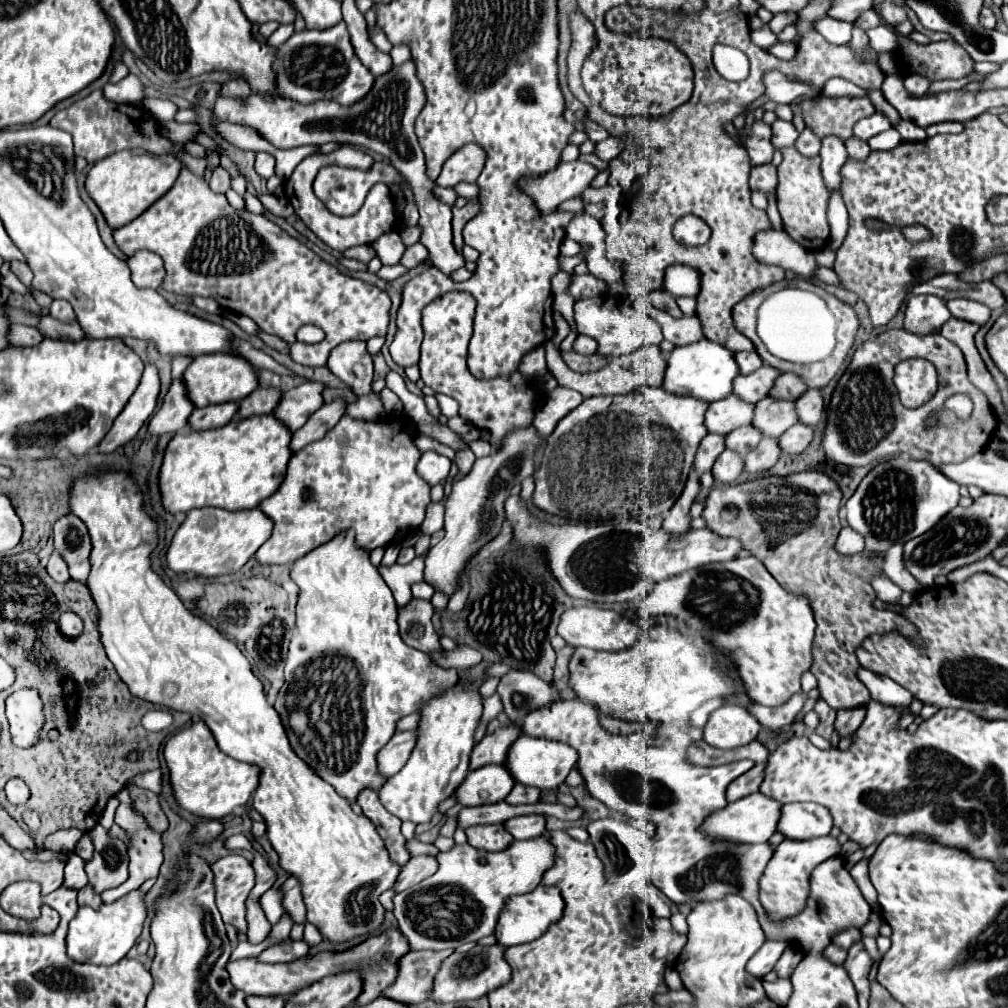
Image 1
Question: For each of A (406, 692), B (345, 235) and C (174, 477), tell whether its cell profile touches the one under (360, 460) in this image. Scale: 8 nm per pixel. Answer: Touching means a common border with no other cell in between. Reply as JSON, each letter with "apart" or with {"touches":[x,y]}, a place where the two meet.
{"A":{"touches":[331,538]},"B":"apart","C":{"touches":[279,484]}}

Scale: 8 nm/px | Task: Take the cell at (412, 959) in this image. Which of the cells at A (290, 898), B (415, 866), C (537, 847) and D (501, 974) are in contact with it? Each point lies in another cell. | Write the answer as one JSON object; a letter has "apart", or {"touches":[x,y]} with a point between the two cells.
{"A":"apart","B":"apart","C":{"touches":[433,949]},"D":{"touches":[437,972]}}

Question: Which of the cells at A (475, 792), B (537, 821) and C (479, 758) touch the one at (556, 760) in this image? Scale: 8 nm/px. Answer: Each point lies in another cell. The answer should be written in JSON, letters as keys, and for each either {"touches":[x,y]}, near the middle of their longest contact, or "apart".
{"A":{"touches":[510,773]},"B":"apart","C":{"touches":[508,749]}}

